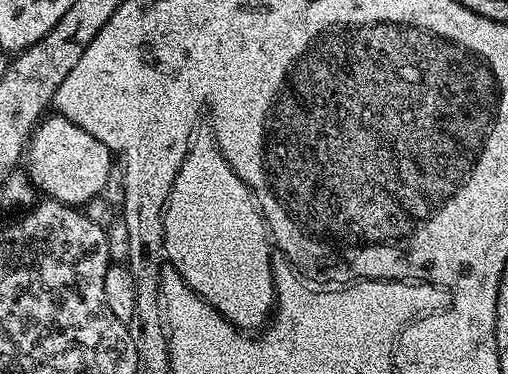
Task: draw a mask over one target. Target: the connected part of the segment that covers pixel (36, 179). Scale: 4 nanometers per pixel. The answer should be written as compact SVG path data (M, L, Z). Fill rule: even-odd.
M54 112L43 117L34 127L24 154L24 170L26 166L28 181L39 195L51 202L82 208L85 202L92 201L101 190L107 189L112 177L110 161L112 155L109 148L96 140L96 136L80 128L70 118Z

